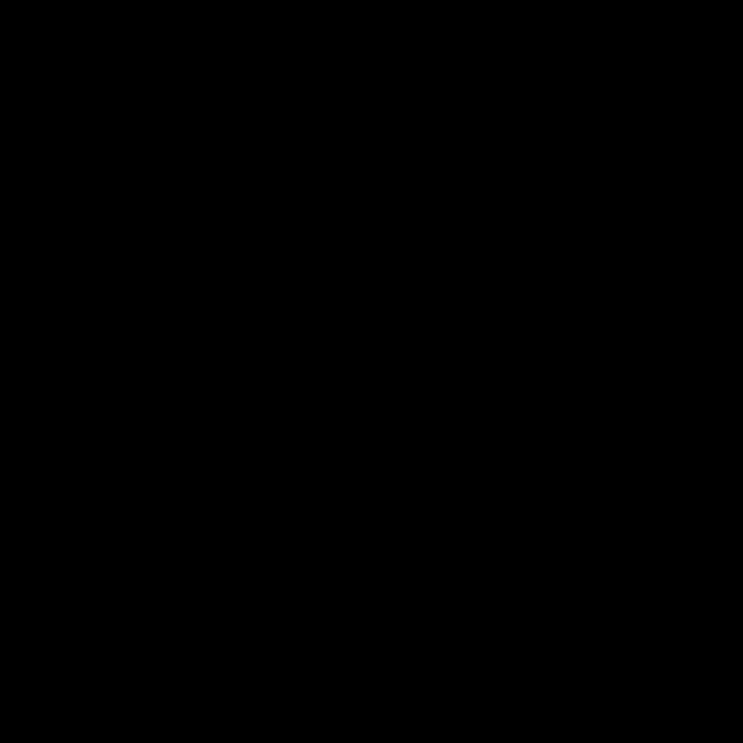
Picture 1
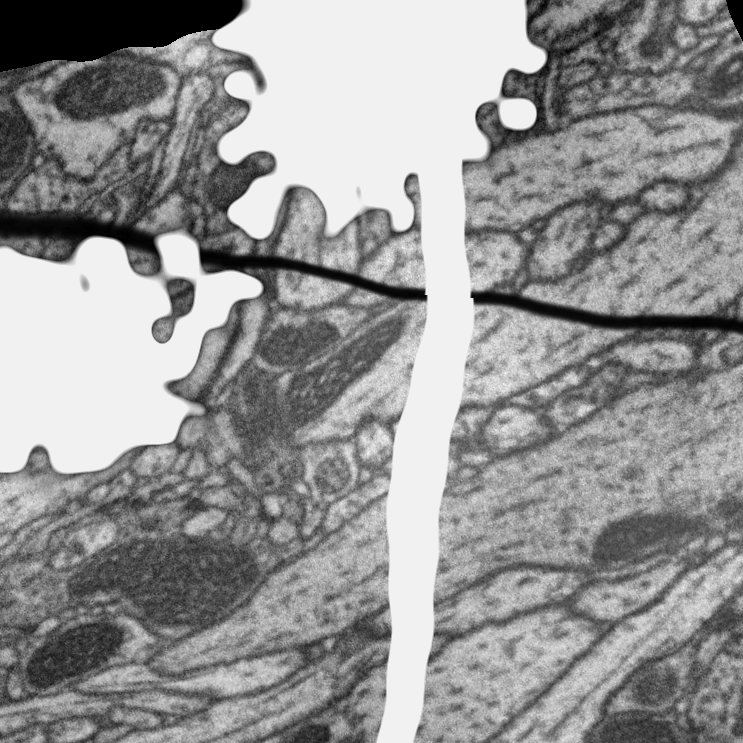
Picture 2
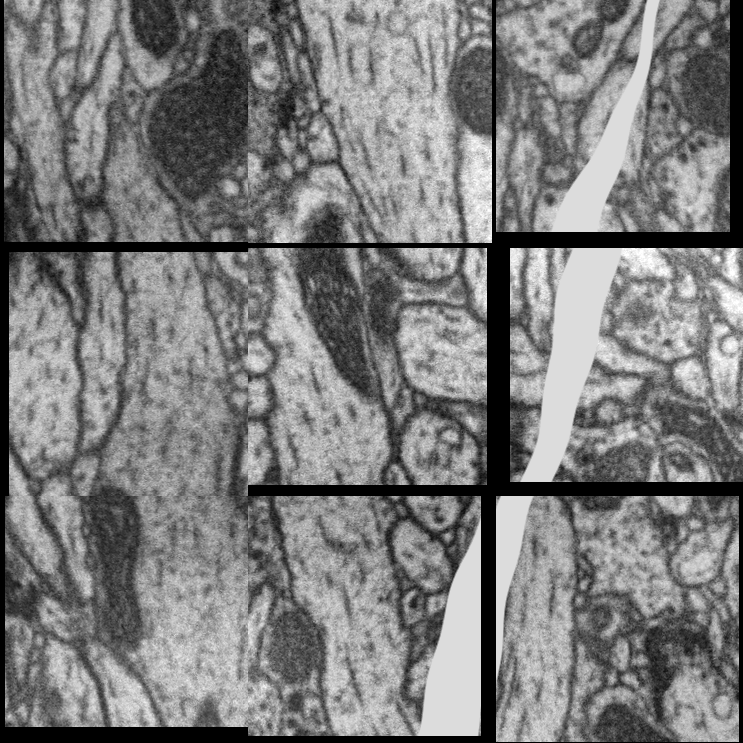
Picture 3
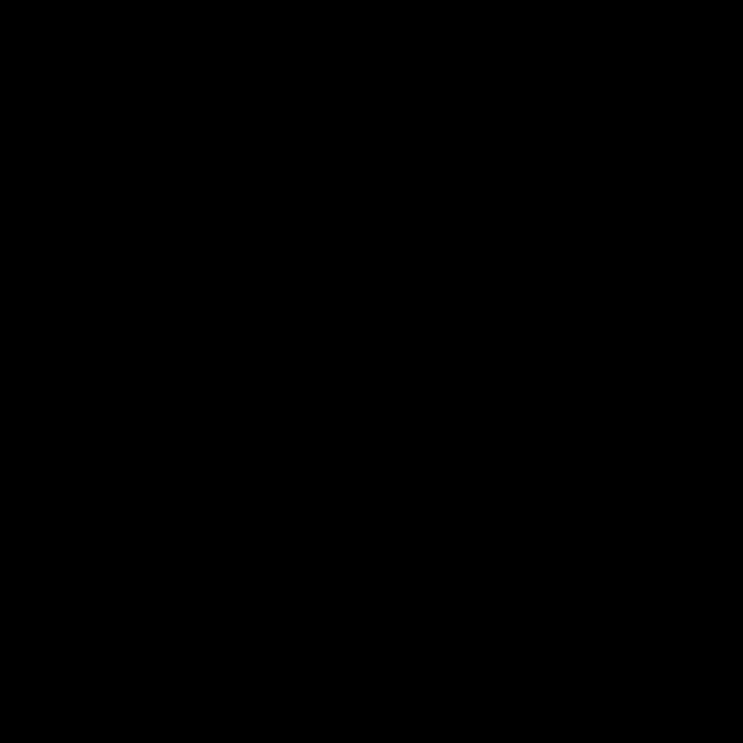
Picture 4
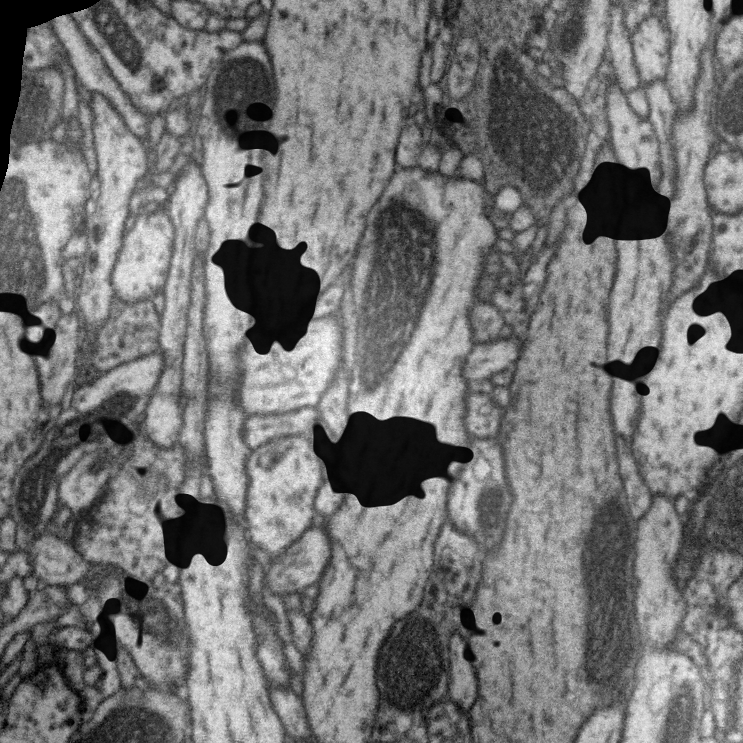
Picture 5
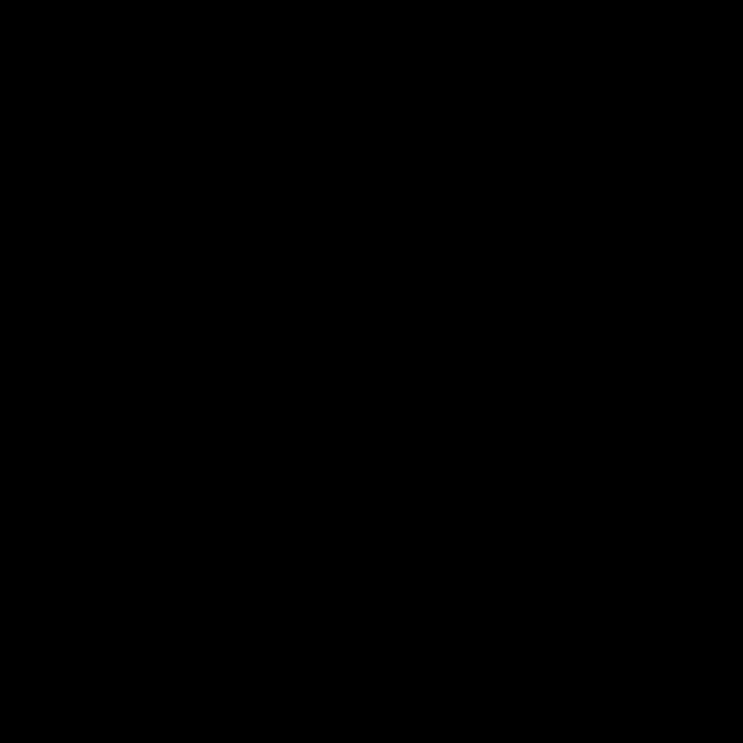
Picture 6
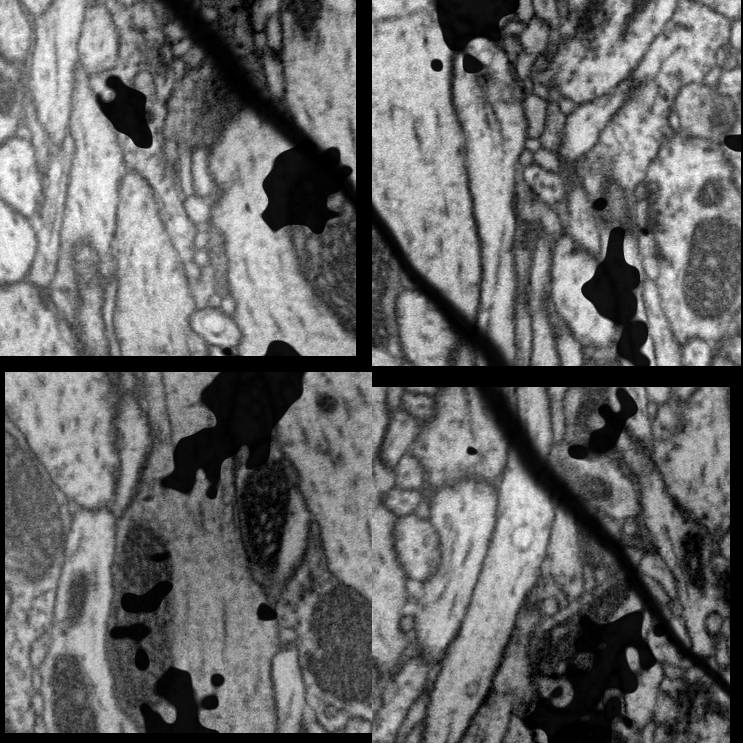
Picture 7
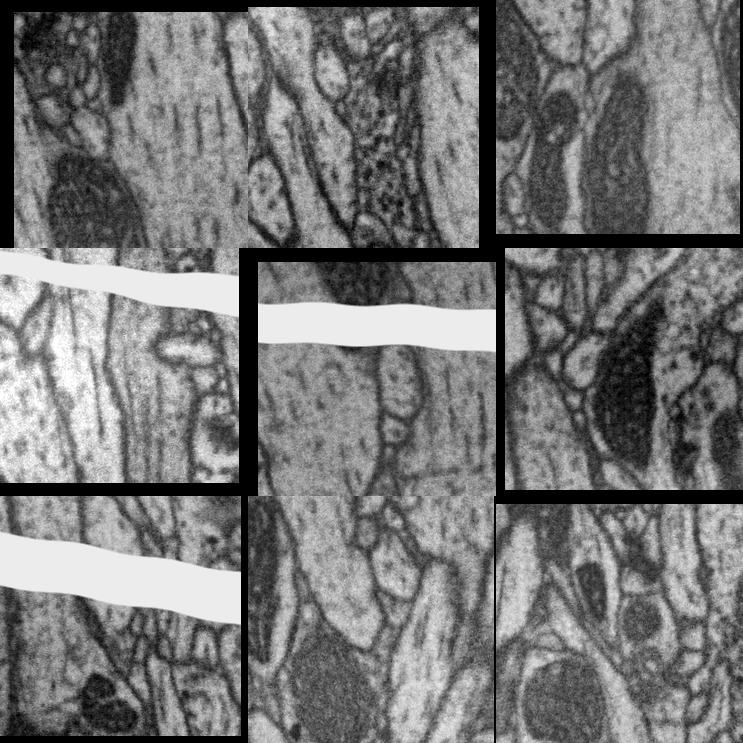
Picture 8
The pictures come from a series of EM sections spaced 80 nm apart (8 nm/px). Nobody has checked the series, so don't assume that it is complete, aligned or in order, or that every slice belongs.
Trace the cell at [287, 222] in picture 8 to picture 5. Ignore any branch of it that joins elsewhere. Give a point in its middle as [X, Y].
[729, 178]

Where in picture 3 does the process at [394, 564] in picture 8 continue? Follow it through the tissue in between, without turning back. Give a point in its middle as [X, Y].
[423, 557]

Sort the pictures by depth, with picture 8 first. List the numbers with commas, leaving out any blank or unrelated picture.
8, 7, 5, 3, 2

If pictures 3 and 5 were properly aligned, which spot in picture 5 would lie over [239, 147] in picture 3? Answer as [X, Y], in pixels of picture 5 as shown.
[495, 157]

